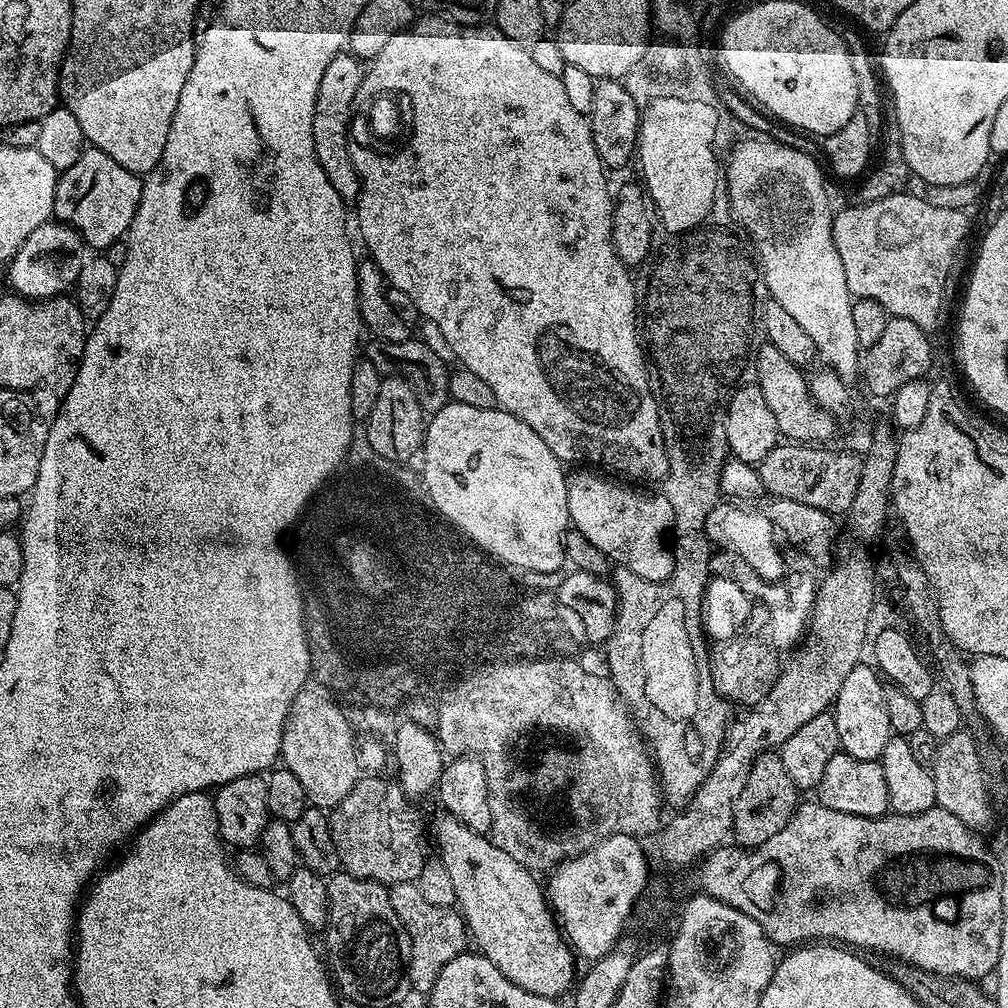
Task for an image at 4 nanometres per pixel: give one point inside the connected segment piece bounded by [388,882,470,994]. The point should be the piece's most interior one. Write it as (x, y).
(437, 935)

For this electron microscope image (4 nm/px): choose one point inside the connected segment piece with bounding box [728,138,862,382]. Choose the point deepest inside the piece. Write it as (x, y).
(777, 193)

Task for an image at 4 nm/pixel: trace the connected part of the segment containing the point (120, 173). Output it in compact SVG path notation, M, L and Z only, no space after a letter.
M85 147L78 162L57 175L53 217L59 223L69 224L89 249L107 250L115 240L127 237L130 222L138 210L141 183L137 173L118 166L110 154Z

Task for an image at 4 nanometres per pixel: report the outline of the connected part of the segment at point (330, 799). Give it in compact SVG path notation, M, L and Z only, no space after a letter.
M310 690L296 700L296 712L292 712L288 719L288 730L282 734L279 759L283 767L288 768L298 782L302 782L309 805L331 810L338 806L338 802L342 802L342 798L346 798L346 794L350 794L350 790L354 790L362 771L353 729L333 697L317 691Z

